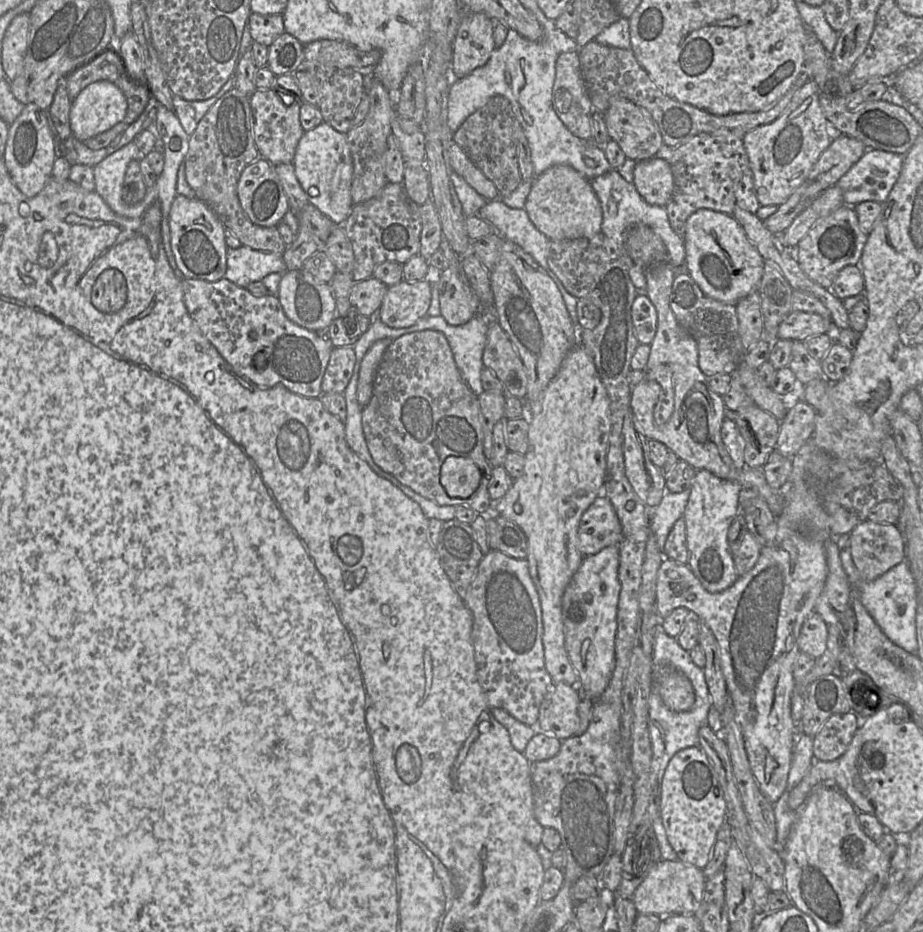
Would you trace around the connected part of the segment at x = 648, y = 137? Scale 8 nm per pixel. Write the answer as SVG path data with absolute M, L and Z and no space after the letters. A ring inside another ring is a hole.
M612 97L604 116L610 139L619 145L628 159L653 158L664 144L651 114L624 97Z

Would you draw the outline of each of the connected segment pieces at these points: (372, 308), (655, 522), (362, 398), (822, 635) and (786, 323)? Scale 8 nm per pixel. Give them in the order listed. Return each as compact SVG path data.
M375 277L355 282L349 300L356 312L366 316L377 316L388 286Z
M690 489L680 493L666 491L659 505L650 509L650 531L661 549L675 522L683 516Z
M383 338L375 341L362 359L357 386L357 398L364 408L371 400L373 385L382 357L393 340Z
M812 613L803 623L798 646L801 652L818 658L827 650L828 625L818 613Z
M792 311L780 324L777 339L806 341L815 335L824 333L833 335L834 332L831 319L816 313Z

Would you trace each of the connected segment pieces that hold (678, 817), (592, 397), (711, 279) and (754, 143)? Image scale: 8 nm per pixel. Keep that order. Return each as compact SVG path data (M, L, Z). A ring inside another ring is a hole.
M699 746L685 748L669 761L662 779L659 812L667 841L678 860L703 869L717 833L726 823L726 803L718 776Z
M578 344L563 359L561 366L542 393L541 410L532 415L528 431L528 450L522 475L513 480L506 494L491 500L487 513L502 515L517 524L527 538L529 573L537 589L542 610L545 668L553 683L579 684L566 648L562 616L562 596L584 556L578 550L578 528L582 514L602 494L610 437L610 399L595 364Z
M697 210L686 221L683 241L687 273L708 297L737 303L758 289L765 261L733 215Z
M814 80L807 81L796 91L776 120L747 132L743 144L760 206L780 206L785 203L805 181L821 154L831 145L834 136L820 106L819 87Z

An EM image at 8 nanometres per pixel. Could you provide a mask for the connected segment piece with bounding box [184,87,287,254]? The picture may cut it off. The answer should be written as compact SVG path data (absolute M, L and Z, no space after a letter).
M233 87L207 111L189 138L184 158L185 177L196 198L214 212L225 229L230 230L242 245L263 252L283 254L287 245L277 226L263 227L252 223L237 195L242 171L260 157L252 132L252 111L248 98Z

